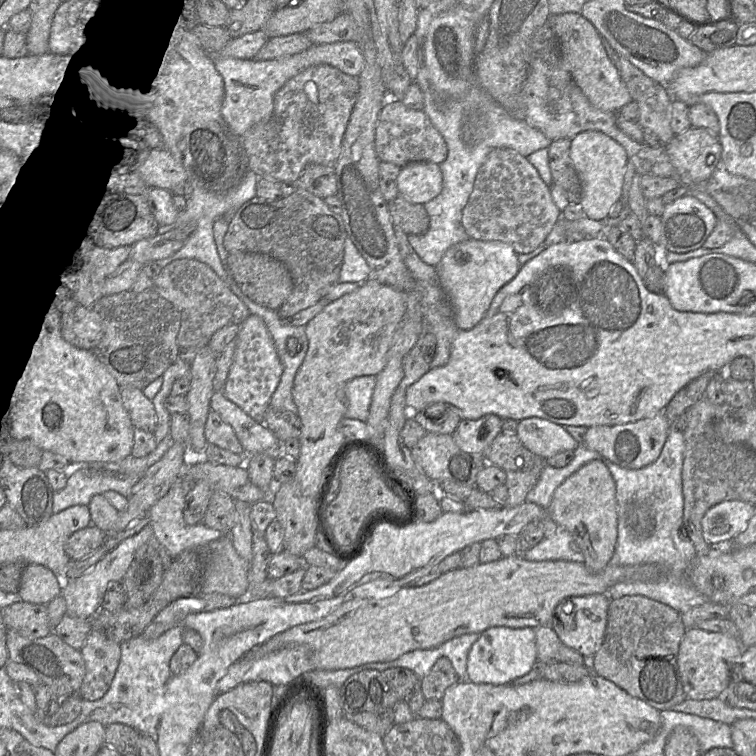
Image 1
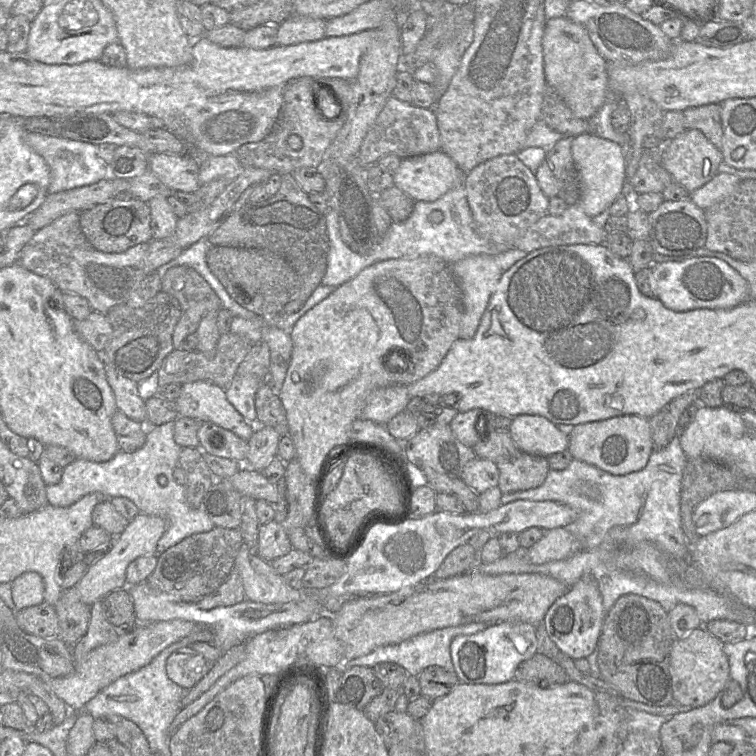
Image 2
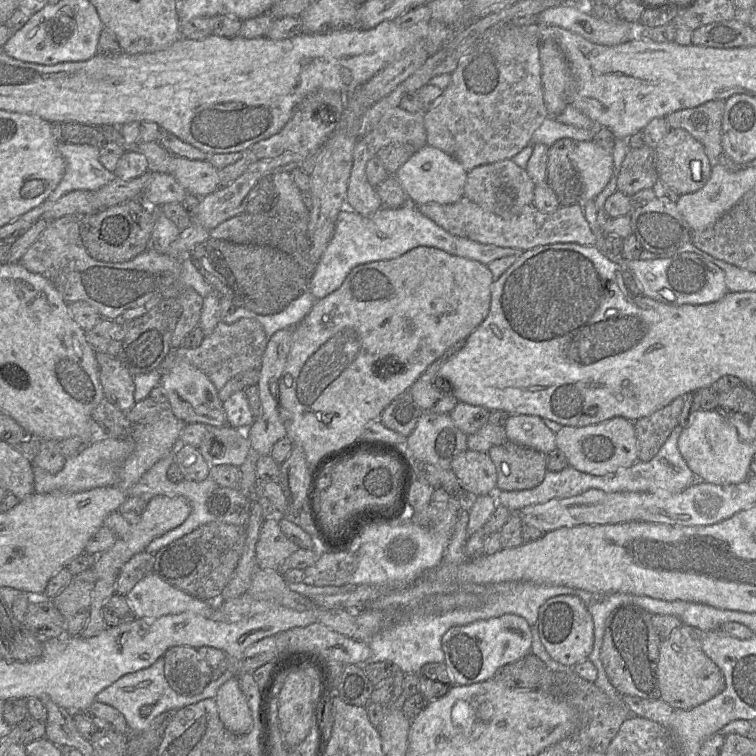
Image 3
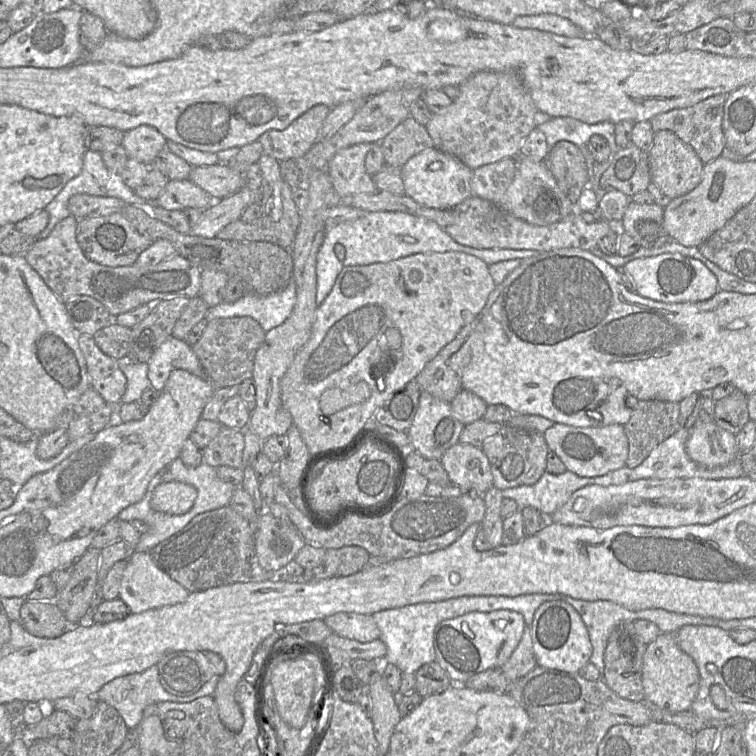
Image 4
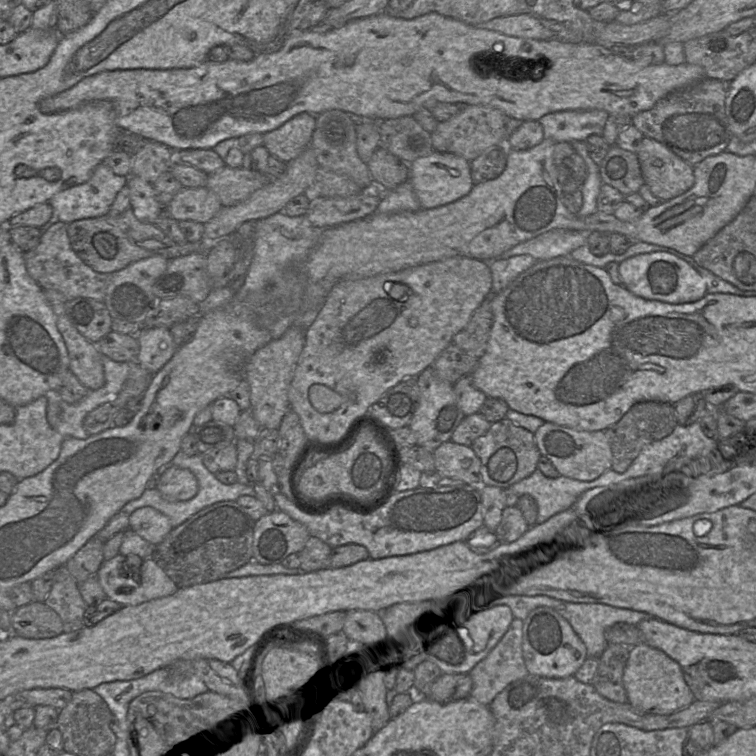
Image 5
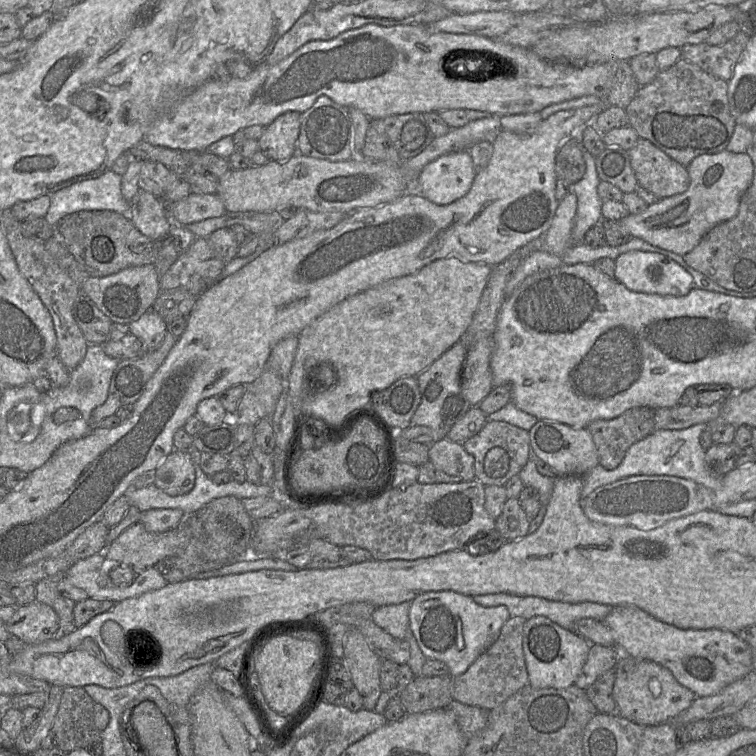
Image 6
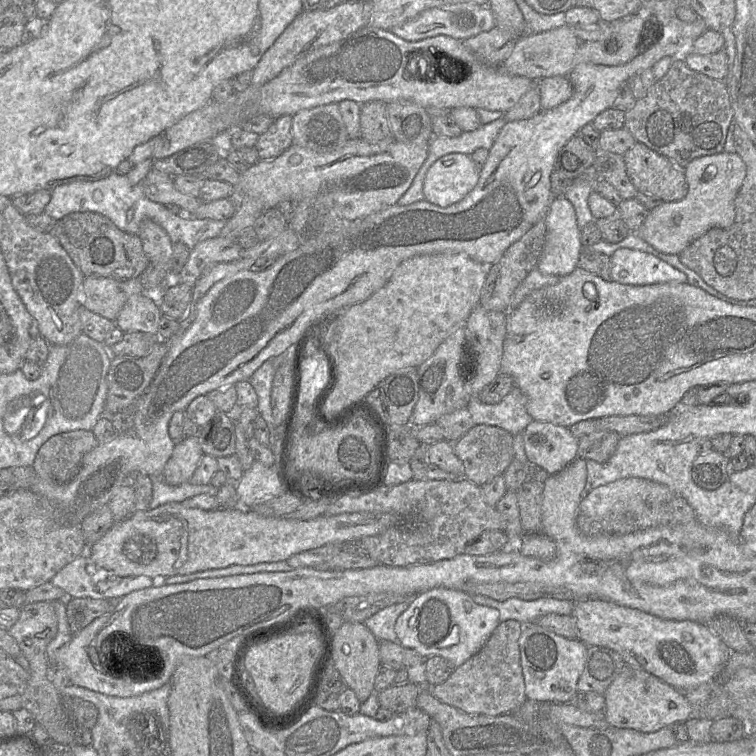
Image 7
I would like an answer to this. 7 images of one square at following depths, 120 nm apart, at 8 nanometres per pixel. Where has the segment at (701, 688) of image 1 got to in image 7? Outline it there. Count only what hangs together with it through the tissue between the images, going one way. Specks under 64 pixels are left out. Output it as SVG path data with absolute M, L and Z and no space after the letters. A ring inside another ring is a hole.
M626 664L604 693L605 720L618 728L656 732L674 723L685 723L693 716L693 707L684 691L678 690L653 674Z

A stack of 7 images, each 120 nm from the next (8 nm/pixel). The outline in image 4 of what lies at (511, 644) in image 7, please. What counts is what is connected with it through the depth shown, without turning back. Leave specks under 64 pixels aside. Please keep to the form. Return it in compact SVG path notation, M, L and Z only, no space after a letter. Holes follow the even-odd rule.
M526 625L519 644L500 669L509 681L515 681L528 674L536 666L531 627Z

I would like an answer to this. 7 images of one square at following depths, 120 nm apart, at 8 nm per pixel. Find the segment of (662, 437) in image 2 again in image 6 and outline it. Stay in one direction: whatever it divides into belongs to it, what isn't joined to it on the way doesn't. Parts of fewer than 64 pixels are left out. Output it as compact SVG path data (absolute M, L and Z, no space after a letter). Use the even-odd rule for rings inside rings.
M635 407L614 419L593 421L586 429L597 449L599 464L614 470L633 444L656 431L655 409Z

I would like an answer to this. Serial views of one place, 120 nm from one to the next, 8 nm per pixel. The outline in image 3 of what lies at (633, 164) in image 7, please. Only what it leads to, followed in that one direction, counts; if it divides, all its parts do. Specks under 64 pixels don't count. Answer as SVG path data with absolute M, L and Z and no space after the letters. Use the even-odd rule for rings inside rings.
M671 129L654 151L658 180L679 196L698 191L709 180L712 162L703 145L686 130Z

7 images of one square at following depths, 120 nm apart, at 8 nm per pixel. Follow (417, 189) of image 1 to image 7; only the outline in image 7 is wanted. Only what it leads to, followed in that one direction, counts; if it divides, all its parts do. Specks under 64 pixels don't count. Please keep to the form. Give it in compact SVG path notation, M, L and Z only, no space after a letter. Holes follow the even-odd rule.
M444 155L437 159L426 173L423 183L424 199L440 207L450 206L474 189L479 173L470 155Z

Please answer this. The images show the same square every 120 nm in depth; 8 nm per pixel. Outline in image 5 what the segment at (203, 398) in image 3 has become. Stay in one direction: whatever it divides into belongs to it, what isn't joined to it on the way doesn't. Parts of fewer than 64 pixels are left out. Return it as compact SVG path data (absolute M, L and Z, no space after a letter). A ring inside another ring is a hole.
M143 327L136 337L140 346L136 362L152 374L158 372L178 349L166 327Z

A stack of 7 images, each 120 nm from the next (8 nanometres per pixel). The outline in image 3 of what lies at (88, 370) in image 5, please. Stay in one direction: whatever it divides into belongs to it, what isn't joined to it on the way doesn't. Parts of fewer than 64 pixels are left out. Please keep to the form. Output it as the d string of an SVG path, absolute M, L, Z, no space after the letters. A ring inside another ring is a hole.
M95 352L99 377L104 396L122 411L128 411L136 403L133 375L116 356Z

